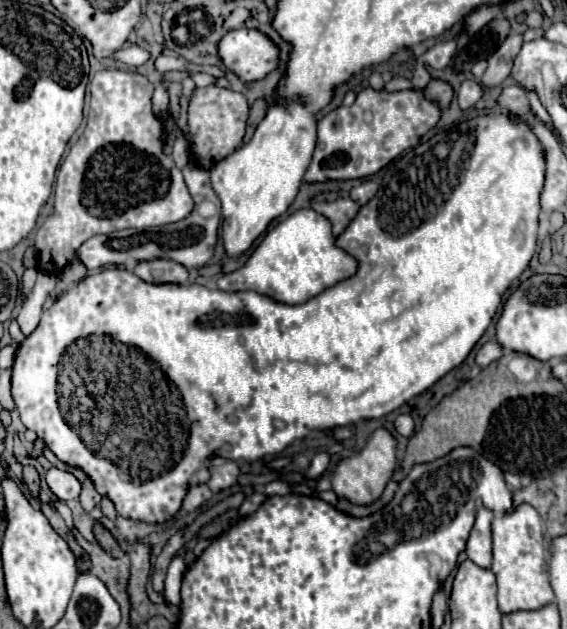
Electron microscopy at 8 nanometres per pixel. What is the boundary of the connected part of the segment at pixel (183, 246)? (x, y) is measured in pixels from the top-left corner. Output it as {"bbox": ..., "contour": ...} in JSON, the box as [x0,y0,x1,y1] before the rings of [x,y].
{"bbox":[78,163,220,271],"contour":[[[188,163],[184,169],[184,181],[190,189],[190,195],[194,197],[196,205],[194,211],[170,225],[162,227],[148,227],[148,229],[124,229],[116,231],[110,235],[96,235],[88,239],[80,251],[78,257],[80,261],[92,271],[92,269],[102,269],[102,267],[122,267],[128,261],[140,263],[140,261],[150,261],[150,259],[170,259],[186,269],[200,269],[208,263],[208,259],[214,253],[214,245],[218,239],[218,223],[220,223],[220,199],[216,197],[212,185],[210,185],[210,171],[202,169],[194,163]]]}

